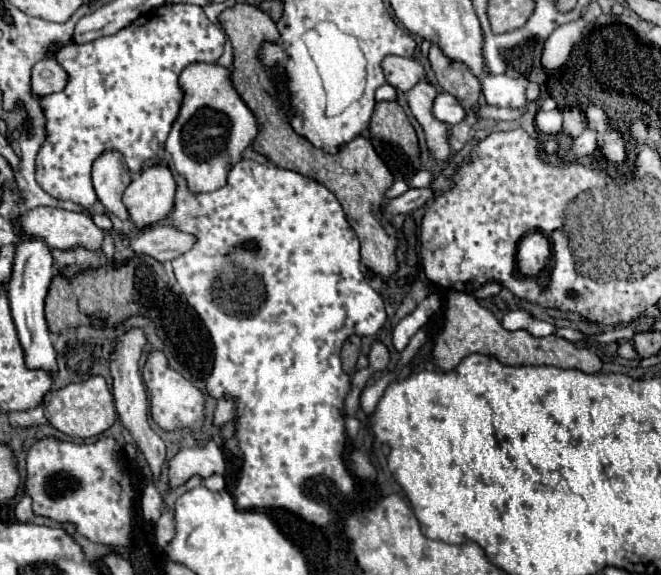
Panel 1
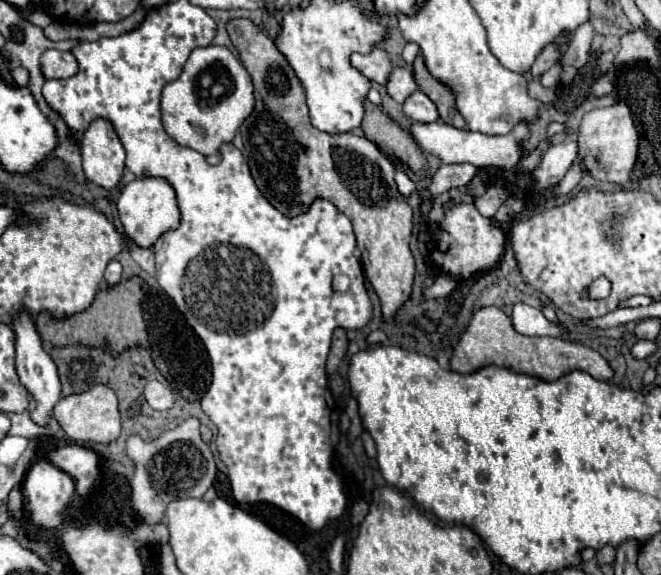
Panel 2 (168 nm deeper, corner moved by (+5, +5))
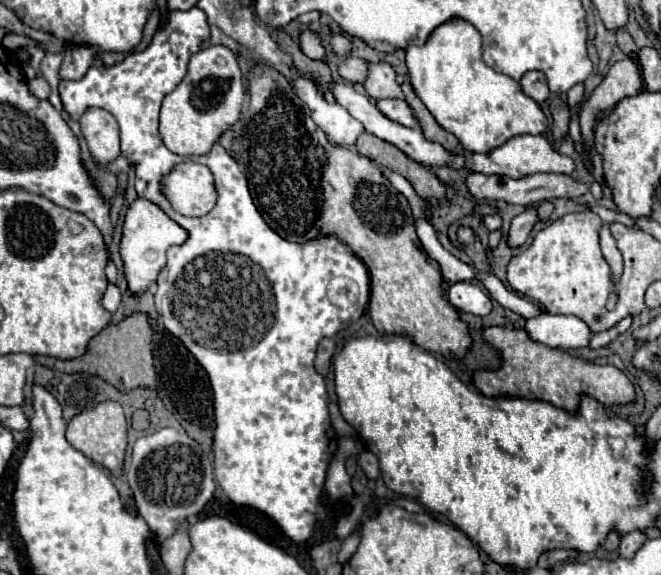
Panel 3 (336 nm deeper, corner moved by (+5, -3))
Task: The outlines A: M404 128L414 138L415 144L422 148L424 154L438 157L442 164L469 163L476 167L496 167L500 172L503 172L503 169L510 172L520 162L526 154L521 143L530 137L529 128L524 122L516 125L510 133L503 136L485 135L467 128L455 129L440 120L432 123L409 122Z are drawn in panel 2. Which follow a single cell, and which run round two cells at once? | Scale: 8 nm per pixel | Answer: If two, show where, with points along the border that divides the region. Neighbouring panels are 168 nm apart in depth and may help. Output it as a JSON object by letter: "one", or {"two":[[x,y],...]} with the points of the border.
{"A":"one"}

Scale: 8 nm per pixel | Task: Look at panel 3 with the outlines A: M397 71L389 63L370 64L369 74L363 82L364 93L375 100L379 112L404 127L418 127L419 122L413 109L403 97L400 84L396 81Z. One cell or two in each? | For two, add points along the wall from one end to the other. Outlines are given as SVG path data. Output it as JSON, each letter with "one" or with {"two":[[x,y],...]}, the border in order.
{"A":{"two":[[404,99],[382,98],[376,101]]}}

